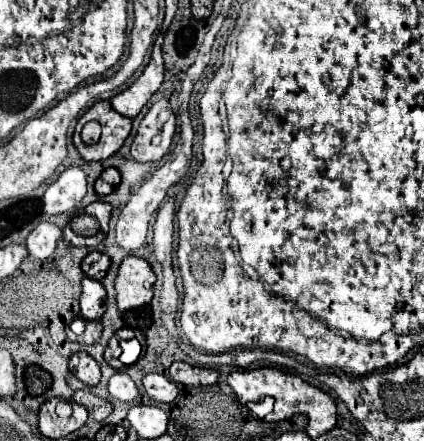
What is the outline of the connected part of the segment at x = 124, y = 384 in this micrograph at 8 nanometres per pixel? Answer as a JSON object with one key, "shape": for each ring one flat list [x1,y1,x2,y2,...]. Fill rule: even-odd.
{"shape":[[116,373,108,381,108,393,118,401,134,401,138,397,138,389,134,381,126,373]]}

